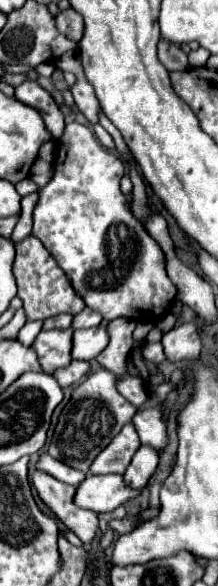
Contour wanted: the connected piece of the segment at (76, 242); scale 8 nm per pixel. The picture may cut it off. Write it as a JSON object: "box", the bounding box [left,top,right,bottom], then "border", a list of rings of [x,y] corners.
{"box":[32,123,176,321],"border":[[[80,123],[66,125],[64,135],[56,141],[54,175],[50,183],[40,189],[40,201],[34,209],[34,229],[32,235],[42,241],[42,245],[56,259],[58,267],[68,275],[74,291],[82,301],[96,309],[104,321],[118,317],[134,321],[158,321],[164,317],[174,297],[176,287],[166,272],[166,261],[160,245],[148,235],[144,225],[132,215],[128,207],[128,197],[120,191],[120,179],[124,177],[124,163],[118,153],[104,149],[90,127]]]}

